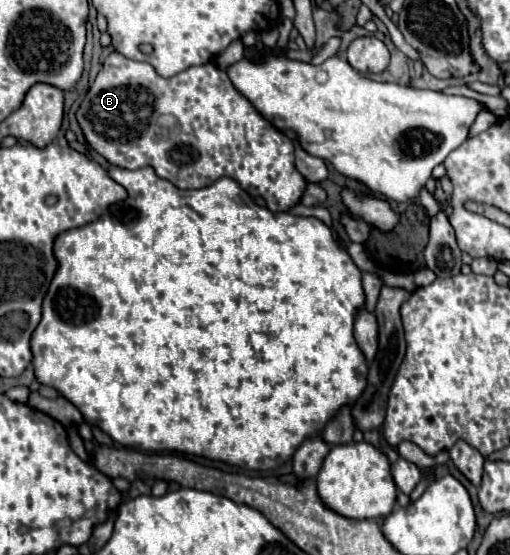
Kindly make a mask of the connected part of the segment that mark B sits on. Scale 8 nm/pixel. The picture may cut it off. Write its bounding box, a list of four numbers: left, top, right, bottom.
[77,51,307,211]

